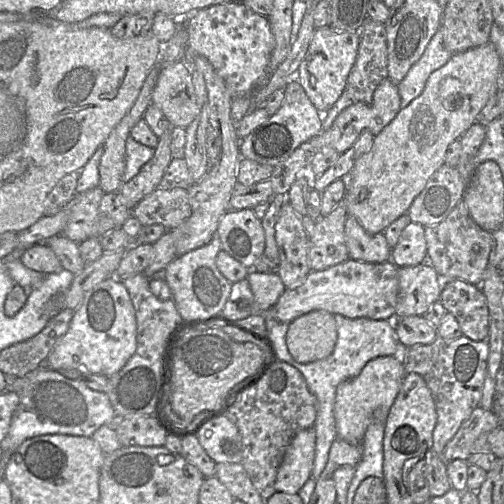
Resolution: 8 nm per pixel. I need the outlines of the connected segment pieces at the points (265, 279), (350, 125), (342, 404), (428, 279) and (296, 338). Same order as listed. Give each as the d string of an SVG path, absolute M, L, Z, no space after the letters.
M249 269L246 279L254 296L254 313L270 310L286 289L277 272Z
M386 78L374 91L371 103L357 102L345 108L335 119L328 130L321 133L306 143L313 154L323 148L333 148L340 154L349 150L363 131L369 130L375 136L379 134L401 110L401 98L398 91L398 84Z
M380 356L367 362L359 375L340 383L333 410L337 436L348 443L359 444L370 424L385 424L406 374L399 356Z
M420 263L400 267L398 270L399 291L396 303L396 318L424 316L439 300L443 280L432 265Z
M324 310L308 312L290 322L286 336L289 353L301 364L327 358L336 342L334 315Z

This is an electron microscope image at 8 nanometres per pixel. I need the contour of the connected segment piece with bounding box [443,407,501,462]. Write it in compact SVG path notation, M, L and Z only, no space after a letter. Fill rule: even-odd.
M477 407L447 443L443 458L447 462L455 459L468 460L474 454L474 443L479 436L500 425L500 421L493 410Z

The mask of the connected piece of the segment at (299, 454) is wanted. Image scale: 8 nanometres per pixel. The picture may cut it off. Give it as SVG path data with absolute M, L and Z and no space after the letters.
M314 427L302 430L293 437L277 472L276 492L296 494L311 478L315 446Z

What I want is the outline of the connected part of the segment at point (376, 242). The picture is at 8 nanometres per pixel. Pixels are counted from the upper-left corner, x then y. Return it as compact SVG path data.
M347 215L345 223L346 245L351 259L384 263L391 260L391 248L383 232L370 234L360 225L357 219Z

